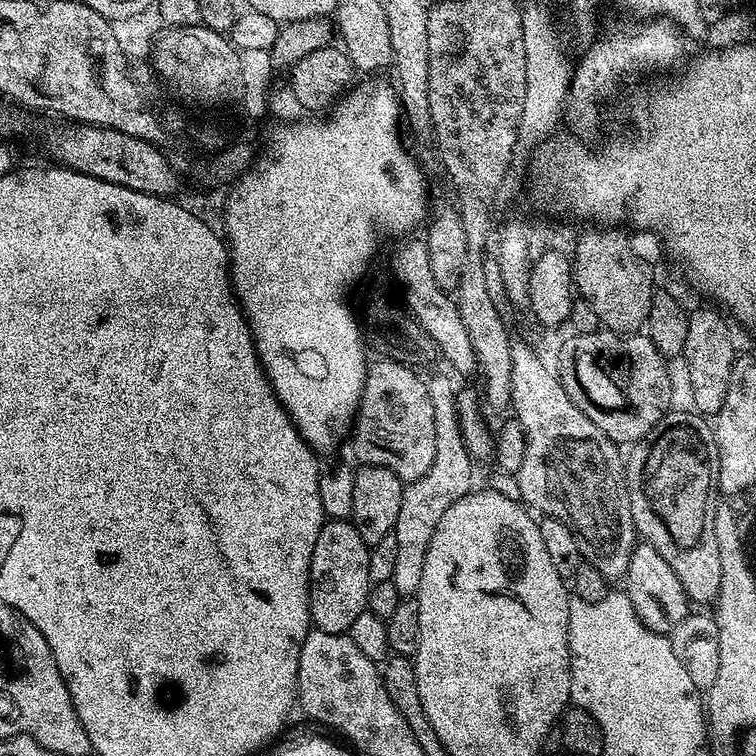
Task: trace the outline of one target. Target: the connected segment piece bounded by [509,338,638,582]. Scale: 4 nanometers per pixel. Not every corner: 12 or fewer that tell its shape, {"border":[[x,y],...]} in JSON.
{"border":[[510,344],[519,499],[609,582],[638,533],[621,449]]}

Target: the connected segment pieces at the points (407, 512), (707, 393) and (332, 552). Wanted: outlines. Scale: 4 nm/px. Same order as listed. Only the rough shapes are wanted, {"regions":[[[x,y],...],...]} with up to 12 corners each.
{"regions":[[[453,377],[427,381],[434,462],[405,483],[391,581],[415,597],[442,514],[474,488]],[[715,307],[688,312],[691,407],[715,417],[738,355]],[[351,519],[314,542],[308,614],[345,635],[368,607],[370,545]]]}

